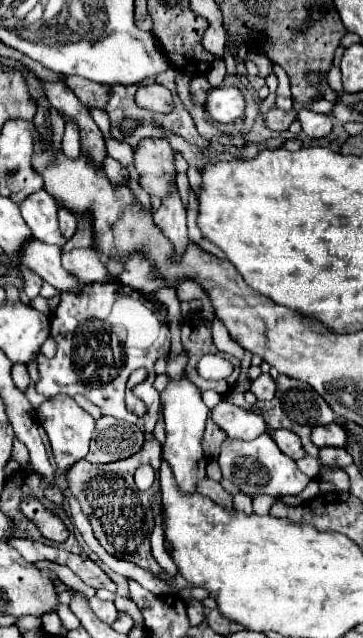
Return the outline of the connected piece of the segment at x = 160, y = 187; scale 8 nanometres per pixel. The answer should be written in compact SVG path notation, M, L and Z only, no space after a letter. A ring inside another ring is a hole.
M143 139L135 151L135 167L141 173L141 187L149 195L163 199L173 193L175 151L165 139Z

